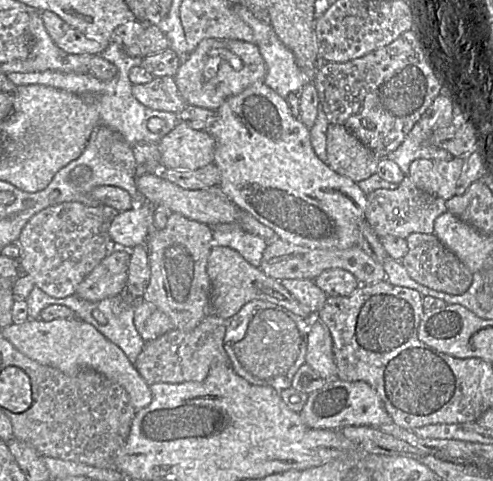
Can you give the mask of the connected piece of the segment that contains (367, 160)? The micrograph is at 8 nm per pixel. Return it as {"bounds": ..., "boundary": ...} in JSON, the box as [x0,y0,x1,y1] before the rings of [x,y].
{"bounds":[326,124,379,183],"boundary":[[[329,124],[326,164],[332,170],[358,183],[376,174],[379,160],[374,152],[344,126]]]}

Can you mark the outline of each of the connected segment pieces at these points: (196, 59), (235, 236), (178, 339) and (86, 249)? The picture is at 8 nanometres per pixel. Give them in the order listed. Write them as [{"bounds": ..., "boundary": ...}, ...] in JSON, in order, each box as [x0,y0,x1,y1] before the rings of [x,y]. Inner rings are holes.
[{"bounds":[174,38,265,111],"boundary":[[[208,38],[202,40],[189,56],[182,58],[174,79],[187,105],[216,111],[229,97],[263,81],[265,74],[265,62],[254,43]]]},{"bounds":[213,227,268,267],"boundary":[[[213,227],[213,247],[229,247],[253,266],[259,267],[267,245],[268,241],[258,235],[243,230],[220,231]]]},{"bounds":[133,315,228,385],"boundary":[[[208,315],[191,331],[171,330],[146,342],[133,364],[149,385],[202,381],[209,374],[214,361],[228,364],[228,355],[224,348],[227,320]]]},{"bounds":[18,202,118,298],"boundary":[[[64,202],[42,208],[29,219],[18,238],[20,273],[31,277],[35,286],[51,297],[66,298],[75,294],[78,285],[116,247],[109,235],[109,227],[118,213],[103,204],[87,206],[81,202]]]}]

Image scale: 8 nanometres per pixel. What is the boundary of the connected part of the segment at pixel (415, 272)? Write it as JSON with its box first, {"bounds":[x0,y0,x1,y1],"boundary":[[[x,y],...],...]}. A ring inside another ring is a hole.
{"bounds":[401,233,473,295],"boundary":[[[412,233],[406,241],[408,251],[401,263],[413,280],[433,290],[453,295],[468,290],[473,281],[473,273],[434,234]]]}

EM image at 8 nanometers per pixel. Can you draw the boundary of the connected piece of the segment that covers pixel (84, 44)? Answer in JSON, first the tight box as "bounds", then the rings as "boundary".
{"bounds":[40,11,111,54],"boundary":[[[40,11],[45,28],[54,44],[69,54],[100,54],[111,41],[96,41],[73,28],[57,14]]]}

